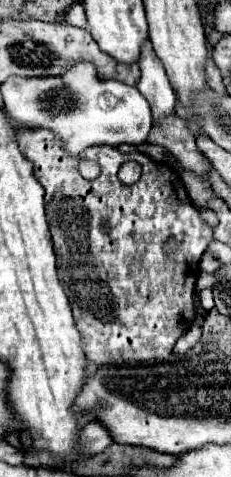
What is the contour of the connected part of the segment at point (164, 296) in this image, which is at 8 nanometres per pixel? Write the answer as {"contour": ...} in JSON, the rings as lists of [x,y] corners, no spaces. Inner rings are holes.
{"contour":[[[18,126],[16,128],[16,140],[20,144],[20,152],[34,164],[34,174],[38,178],[38,182],[44,186],[46,190],[46,216],[48,216],[48,224],[50,224],[50,232],[52,232],[52,240],[54,240],[54,250],[56,250],[56,266],[58,266],[58,274],[60,274],[60,282],[64,284],[64,290],[70,298],[70,306],[72,306],[72,314],[74,314],[74,320],[76,320],[76,328],[82,336],[82,348],[84,348],[84,354],[90,362],[98,364],[98,366],[104,366],[108,362],[116,362],[116,364],[126,364],[126,362],[162,362],[166,360],[170,354],[172,354],[172,348],[176,344],[176,340],[186,332],[188,326],[192,326],[192,320],[194,320],[194,284],[196,284],[196,276],[198,276],[198,262],[200,262],[200,256],[204,254],[204,250],[208,248],[208,244],[214,240],[212,232],[214,228],[208,226],[202,218],[200,218],[200,210],[190,202],[188,194],[186,194],[186,188],[182,186],[182,178],[180,174],[170,168],[168,164],[164,162],[156,162],[152,160],[150,156],[146,154],[140,154],[140,152],[130,152],[130,154],[122,154],[118,148],[114,146],[92,146],[90,150],[84,150],[78,158],[70,158],[70,154],[66,154],[66,150],[62,150],[62,140],[52,134],[50,130],[30,130],[28,126]],[[86,158],[86,160],[96,160],[102,168],[102,174],[100,178],[96,180],[86,180],[80,176],[78,172],[78,162]],[[128,160],[134,160],[142,166],[142,176],[138,182],[134,182],[132,186],[126,186],[118,180],[118,168],[128,162]],[[102,222],[108,222],[110,224],[110,234],[102,234],[100,230],[100,224]],[[168,238],[174,238],[176,240],[176,250],[172,254],[164,254],[162,252],[162,244],[168,240]]]}

